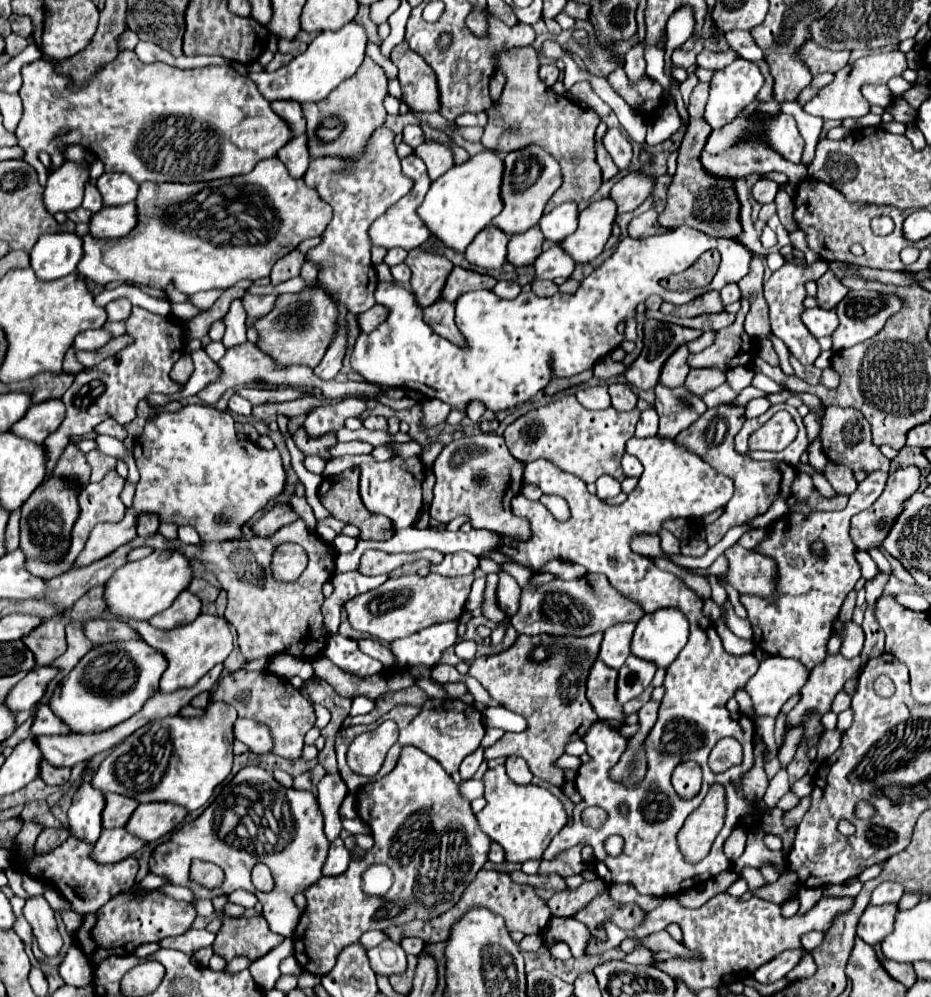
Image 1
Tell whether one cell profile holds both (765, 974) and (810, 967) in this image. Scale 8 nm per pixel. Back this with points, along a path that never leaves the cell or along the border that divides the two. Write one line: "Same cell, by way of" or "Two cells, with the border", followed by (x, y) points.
Two cells, with the border (785, 978), (786, 974), (796, 967), (799, 959), (807, 951)

